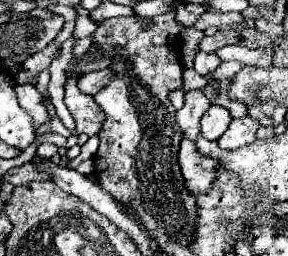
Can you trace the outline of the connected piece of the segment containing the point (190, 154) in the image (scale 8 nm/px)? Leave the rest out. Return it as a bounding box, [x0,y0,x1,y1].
[179,138,215,196]

